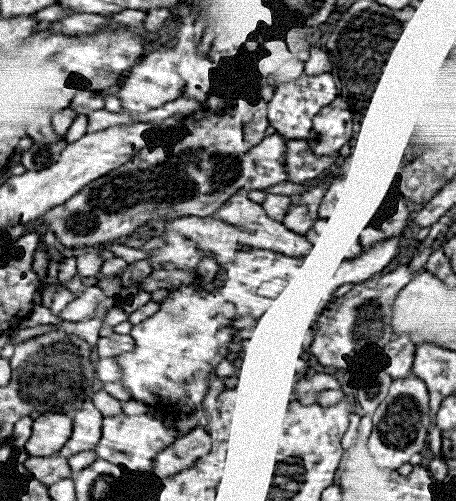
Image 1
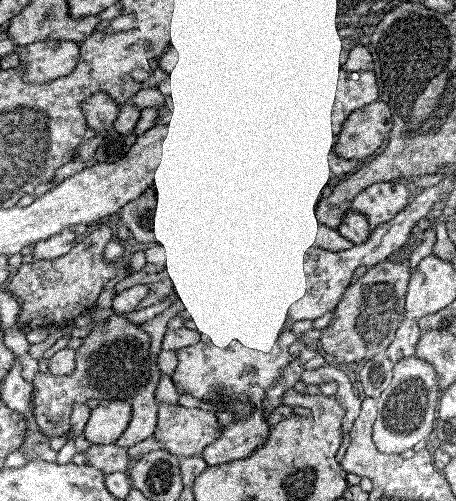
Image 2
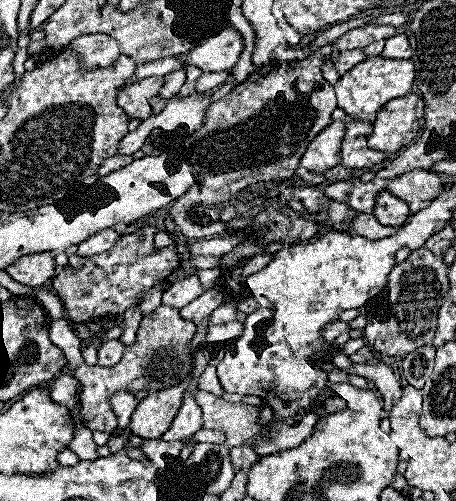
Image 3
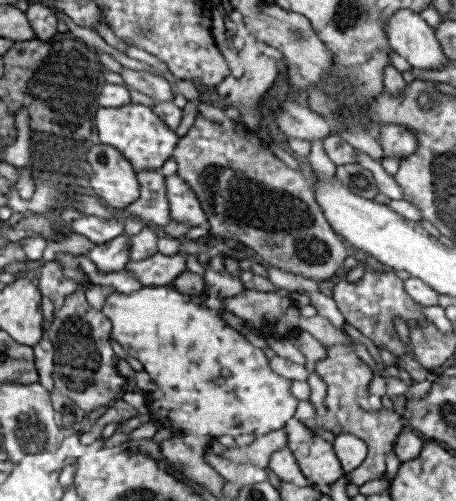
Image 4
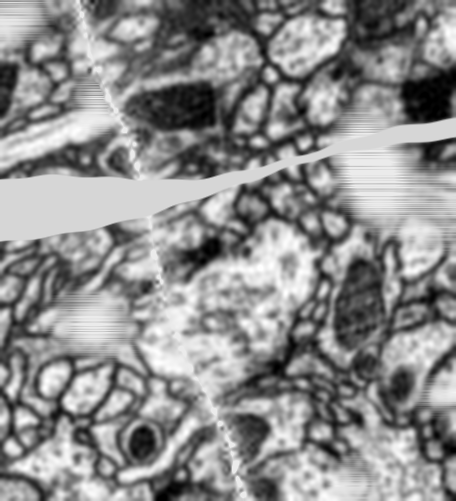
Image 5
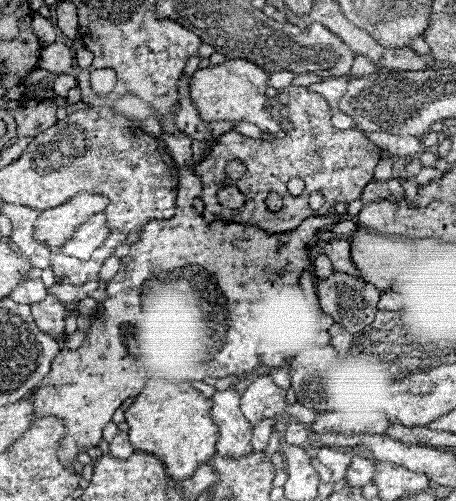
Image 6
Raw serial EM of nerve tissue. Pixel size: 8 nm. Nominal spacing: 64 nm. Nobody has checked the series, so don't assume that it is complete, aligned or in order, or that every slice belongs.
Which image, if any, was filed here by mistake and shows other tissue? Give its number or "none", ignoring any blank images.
6

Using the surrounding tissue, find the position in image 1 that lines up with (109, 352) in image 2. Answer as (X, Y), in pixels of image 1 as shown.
(47, 358)

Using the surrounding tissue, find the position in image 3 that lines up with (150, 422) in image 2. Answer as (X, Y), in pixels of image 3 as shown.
(198, 416)

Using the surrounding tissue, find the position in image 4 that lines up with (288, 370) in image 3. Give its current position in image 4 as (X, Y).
(219, 401)

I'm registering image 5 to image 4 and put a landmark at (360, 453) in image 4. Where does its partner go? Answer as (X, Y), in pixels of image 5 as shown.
(41, 383)

